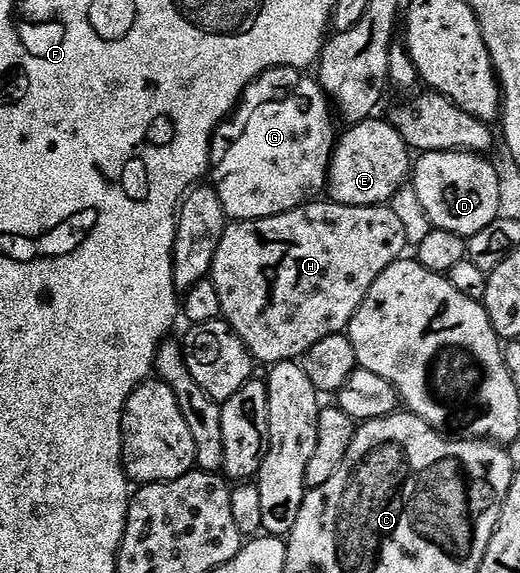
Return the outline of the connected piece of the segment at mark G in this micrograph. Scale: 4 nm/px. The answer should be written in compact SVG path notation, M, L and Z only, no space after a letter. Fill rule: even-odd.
M309 79L298 85L297 95L290 99L273 99L270 103L259 104L250 113L245 132L226 149L221 164L215 167L215 186L226 216L233 221L266 219L314 202L320 196L317 194L326 190L329 181L329 163L335 148L332 114L330 100L321 90L320 82L313 80L312 83Z

